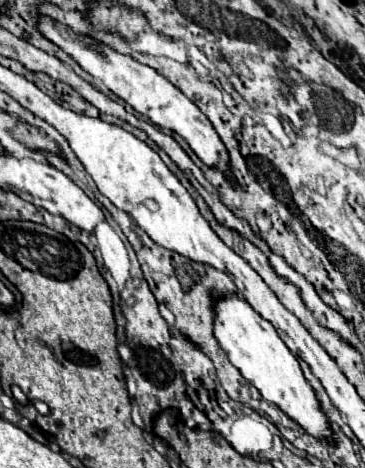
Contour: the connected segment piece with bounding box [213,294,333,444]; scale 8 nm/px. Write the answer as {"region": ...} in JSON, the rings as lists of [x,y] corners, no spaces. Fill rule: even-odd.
{"region":[[[239,294],[223,296],[217,302],[215,312],[217,312],[213,326],[215,338],[219,340],[221,348],[227,352],[231,364],[243,374],[243,378],[249,380],[267,402],[279,406],[307,434],[311,434],[321,442],[333,444],[333,432],[327,414],[323,412],[313,386],[303,376],[297,356],[291,354],[291,350],[279,338],[277,330],[265,318],[261,318]]]}

